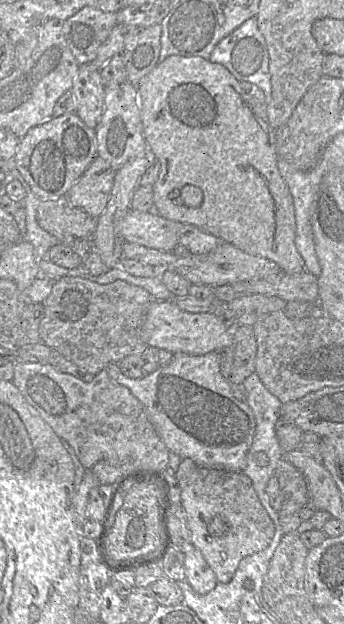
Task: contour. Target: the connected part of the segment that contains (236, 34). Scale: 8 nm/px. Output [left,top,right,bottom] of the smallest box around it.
[209,17,271,102]

